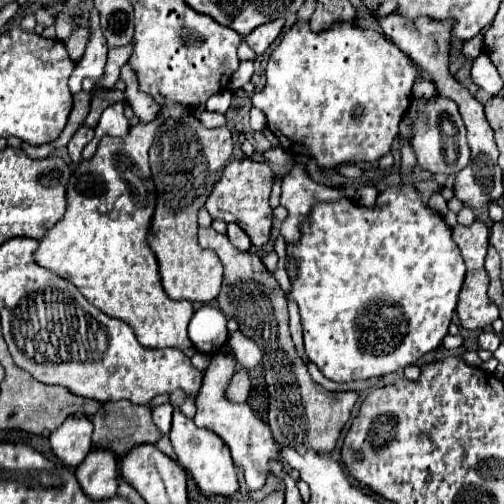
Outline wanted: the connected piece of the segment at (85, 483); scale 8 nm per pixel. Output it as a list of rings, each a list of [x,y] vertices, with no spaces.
[[[92,450],[76,468],[76,480],[90,500],[108,500],[118,488],[118,460],[112,452]]]

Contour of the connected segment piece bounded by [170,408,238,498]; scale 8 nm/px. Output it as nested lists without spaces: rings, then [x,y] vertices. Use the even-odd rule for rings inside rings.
[[[174,408],[174,420],[172,420],[172,430],[170,430],[170,442],[174,446],[174,452],[178,456],[178,464],[192,476],[196,486],[206,498],[214,496],[224,496],[232,498],[234,492],[238,490],[238,480],[236,480],[236,466],[230,458],[230,450],[226,444],[210,430],[196,428],[196,424],[186,418],[178,408]]]

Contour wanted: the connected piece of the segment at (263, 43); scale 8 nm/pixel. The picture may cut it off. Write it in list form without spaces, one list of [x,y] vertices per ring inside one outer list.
[[[274,20],[270,24],[262,24],[262,26],[254,28],[244,40],[248,42],[248,46],[254,50],[256,55],[262,55],[266,52],[266,48],[278,38],[282,26],[284,26],[284,20]]]

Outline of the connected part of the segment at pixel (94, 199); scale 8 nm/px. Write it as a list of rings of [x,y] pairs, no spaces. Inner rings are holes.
[[[178,103],[164,105],[159,116],[144,124],[136,124],[130,128],[130,136],[126,140],[114,140],[106,136],[102,144],[98,144],[94,156],[90,160],[82,160],[74,174],[70,176],[68,182],[68,210],[64,218],[46,230],[44,238],[40,240],[34,260],[52,272],[56,272],[60,278],[66,282],[72,282],[84,298],[102,310],[104,314],[112,318],[120,318],[128,322],[142,346],[148,348],[178,348],[182,350],[188,358],[196,354],[196,346],[190,342],[186,328],[188,322],[194,314],[192,302],[174,302],[166,296],[162,284],[160,284],[160,274],[158,274],[158,262],[152,250],[146,244],[146,230],[150,228],[150,218],[154,214],[156,206],[156,190],[152,184],[150,176],[150,166],[148,166],[148,150],[152,146],[154,134],[168,118],[180,120],[189,116],[190,112],[186,106]]]

